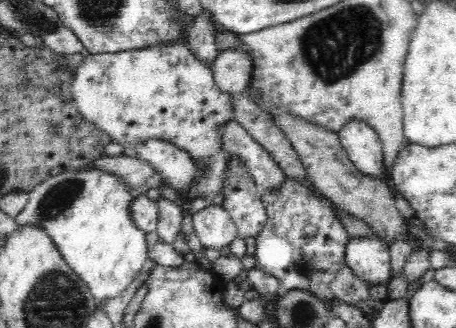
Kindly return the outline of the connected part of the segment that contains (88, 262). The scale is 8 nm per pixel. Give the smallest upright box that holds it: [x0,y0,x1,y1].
[16,168,148,303]

